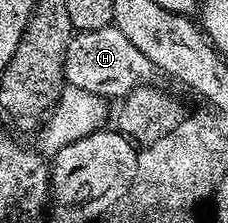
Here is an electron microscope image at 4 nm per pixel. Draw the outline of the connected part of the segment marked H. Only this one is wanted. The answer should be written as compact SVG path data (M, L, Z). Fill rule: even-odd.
M114 25L105 29L76 32L68 45L63 67L68 86L85 89L104 99L126 98L137 87L148 86L159 71L153 61Z

